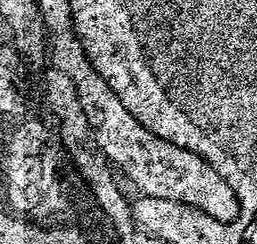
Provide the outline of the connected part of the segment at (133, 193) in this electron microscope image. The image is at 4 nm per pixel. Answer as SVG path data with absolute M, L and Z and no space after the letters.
M97 73L95 78L79 78L79 87L75 89L77 92L79 103L82 106L82 110L86 116L87 126L90 130L90 133L96 138L130 138L131 141L127 143L127 165L125 168L125 176L123 176L123 184L125 184L125 195L129 198L144 198L145 196L155 196L158 199L169 199L177 200L179 203L189 204L191 207L200 207L200 208L215 208L211 206L232 206L233 208L240 205L239 201L236 198L236 193L233 192L233 188L229 187L229 184L225 183L220 176L220 174L213 169L211 165L205 159L197 156L195 153L189 152L188 149L183 149L180 146L176 145L175 142L166 141L165 139L156 136L155 132L152 129L143 127L133 114L123 106L123 102L119 100L118 96L113 92L112 88L108 86L107 82L101 78Z

